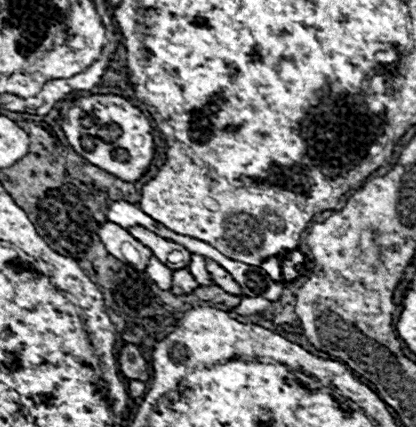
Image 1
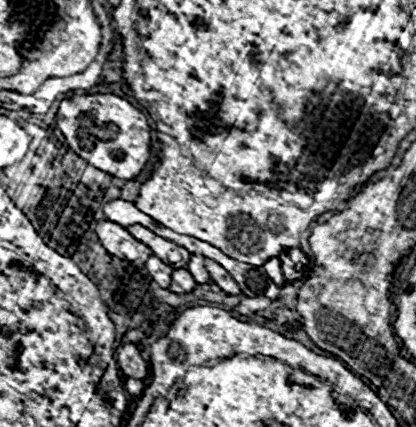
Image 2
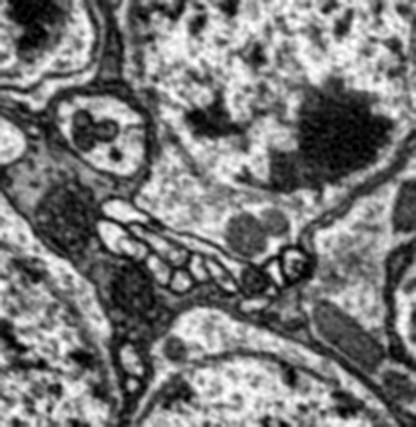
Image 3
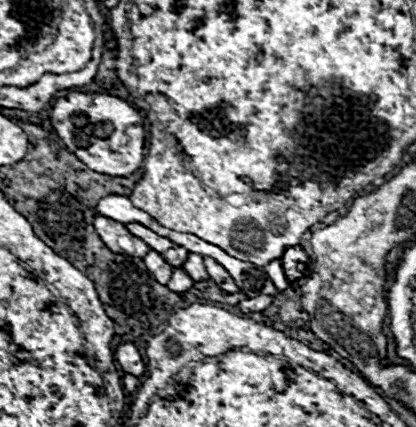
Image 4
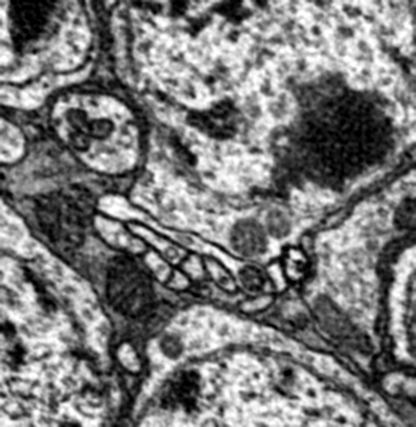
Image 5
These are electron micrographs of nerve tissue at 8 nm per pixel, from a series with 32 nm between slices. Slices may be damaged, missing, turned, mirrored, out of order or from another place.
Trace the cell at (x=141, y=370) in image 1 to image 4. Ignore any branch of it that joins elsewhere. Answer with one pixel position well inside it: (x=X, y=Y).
(x=131, y=362)

